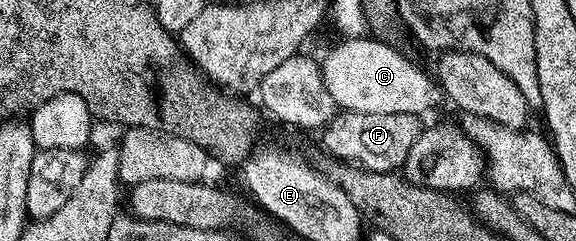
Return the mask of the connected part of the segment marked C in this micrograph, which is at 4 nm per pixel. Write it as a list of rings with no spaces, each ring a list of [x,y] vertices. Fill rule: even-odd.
[[[348,38],[320,64],[326,87],[342,112],[407,113],[421,117],[424,111],[442,102],[443,92],[430,76],[429,80],[389,44],[369,38]]]

